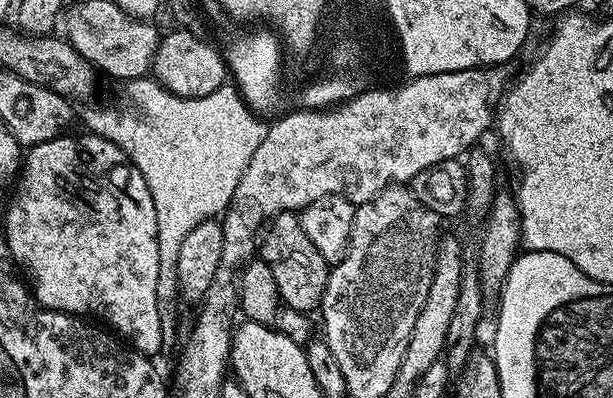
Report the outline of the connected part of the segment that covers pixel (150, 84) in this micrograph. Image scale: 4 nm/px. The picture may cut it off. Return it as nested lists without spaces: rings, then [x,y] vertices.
[[[145,76],[127,83],[128,94],[132,97],[132,106],[136,110],[115,110],[112,106],[96,106],[84,114],[84,122],[89,131],[110,140],[132,160],[142,172],[142,180],[146,180],[146,188],[150,188],[150,196],[154,196],[154,212],[158,216],[158,320],[162,328],[161,351],[167,352],[179,345],[177,334],[179,316],[176,312],[176,296],[180,294],[180,281],[176,275],[178,268],[178,248],[186,235],[202,220],[223,215],[232,202],[234,192],[238,188],[238,180],[242,180],[242,172],[250,164],[250,156],[258,152],[258,144],[264,139],[265,123],[260,123],[248,111],[249,103],[241,95],[235,85],[220,86],[210,96],[201,98],[183,98],[170,93],[165,86],[151,77]]]

